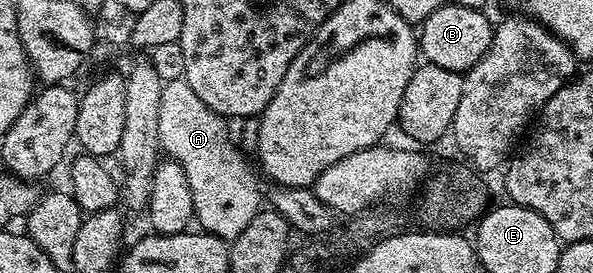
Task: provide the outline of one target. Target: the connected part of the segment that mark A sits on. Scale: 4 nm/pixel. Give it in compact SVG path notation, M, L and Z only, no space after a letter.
M184 81L167 82L163 86L159 119L161 150L178 162L188 176L197 226L202 226L199 228L207 234L230 243L244 233L252 218L258 215L264 195L258 189L258 179L253 169L234 148L226 123L227 120L208 109L208 105L204 105L204 101L200 101Z

